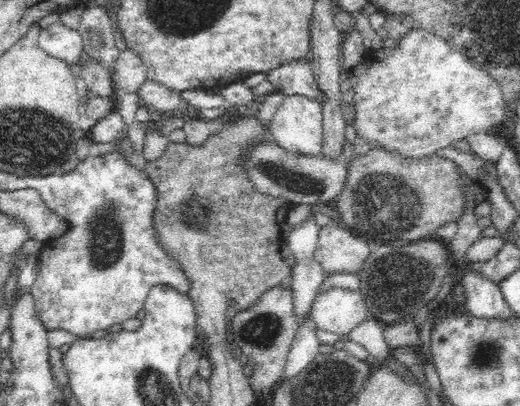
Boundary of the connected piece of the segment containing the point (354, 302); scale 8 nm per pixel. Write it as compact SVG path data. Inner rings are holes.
M338 287L319 291L310 313L320 330L331 331L338 336L349 334L371 317L360 291L352 292Z

